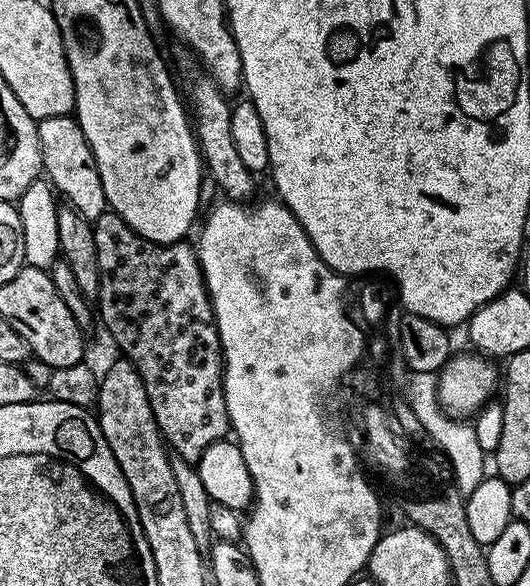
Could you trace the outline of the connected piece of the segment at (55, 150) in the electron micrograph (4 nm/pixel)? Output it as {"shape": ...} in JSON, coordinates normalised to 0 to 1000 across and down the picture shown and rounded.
{"shape":[[[134,196],[92,200],[72,205],[74,246],[81,270],[81,292],[98,319],[123,338],[125,352],[134,353],[153,370],[177,375],[204,358],[198,323],[191,316],[191,302],[183,288],[183,275],[175,268],[175,254],[153,220],[149,205]]]}

